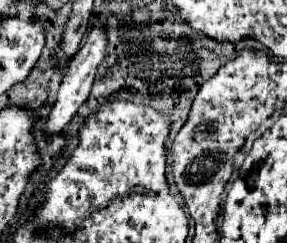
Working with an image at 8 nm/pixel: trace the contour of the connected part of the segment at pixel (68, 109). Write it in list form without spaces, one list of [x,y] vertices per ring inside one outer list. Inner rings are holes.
[[[97,25],[97,27],[89,33],[85,45],[83,45],[83,47],[77,51],[77,55],[71,59],[69,71],[65,73],[65,77],[63,77],[63,81],[61,81],[61,89],[59,89],[59,93],[57,93],[57,101],[55,101],[51,113],[49,113],[47,121],[45,121],[45,127],[43,127],[43,131],[45,131],[47,135],[59,135],[59,133],[69,125],[69,121],[73,119],[73,115],[77,113],[77,109],[87,101],[89,91],[91,91],[91,85],[93,85],[95,71],[97,71],[97,65],[99,65],[99,63],[103,61],[103,57],[105,57],[105,47],[107,47],[105,29],[103,29],[101,25]]]

